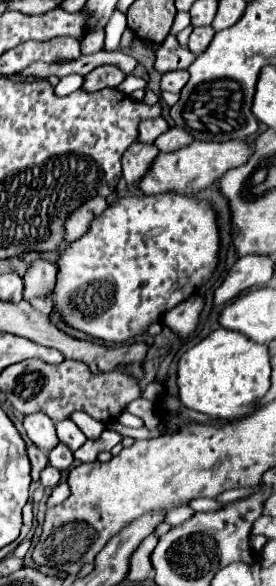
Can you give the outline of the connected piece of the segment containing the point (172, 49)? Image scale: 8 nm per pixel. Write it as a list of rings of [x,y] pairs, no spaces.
[[[166,39],[160,45],[160,49],[156,51],[156,69],[160,73],[188,69],[194,59],[196,59],[196,55],[190,53],[188,47],[180,47],[176,39]]]

